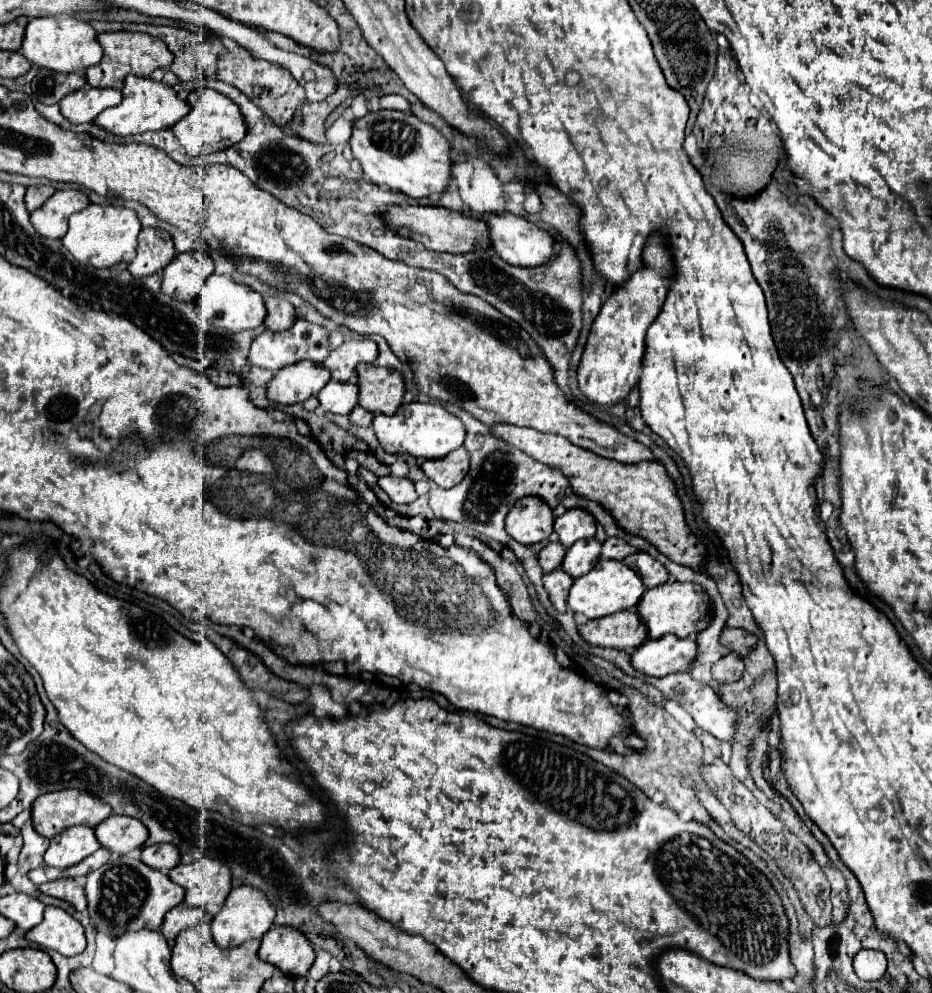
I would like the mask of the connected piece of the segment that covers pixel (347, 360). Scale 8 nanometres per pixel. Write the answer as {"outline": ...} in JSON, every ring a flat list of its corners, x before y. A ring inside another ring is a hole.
{"outline":[[370,339,346,341,340,347,332,349,332,353,320,363,324,369,330,371,332,381,356,381,356,365,358,363,374,363,378,357,378,347]]}

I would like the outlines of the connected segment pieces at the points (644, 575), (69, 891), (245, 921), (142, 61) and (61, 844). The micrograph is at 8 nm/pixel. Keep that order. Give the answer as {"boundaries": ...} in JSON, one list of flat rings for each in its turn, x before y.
{"boundaries":[[[638,551,632,557,626,557,622,563,628,565,630,569,634,569,640,575,640,579,642,579,642,583,644,583,646,589,656,587,656,585,668,581,666,567,662,563,658,563,656,559,652,559,648,553]],[[56,879,56,881,48,881,38,885,38,889,46,895,58,897,68,901,70,905,74,905,76,911,84,911,86,909,86,895,84,895,84,887,76,881,76,879]],[[240,885,234,887,232,893,228,893,224,907,214,915,212,919,212,937,216,941,216,945,220,947,236,947,244,941,250,939,260,939,272,925,274,925,274,907,270,905,270,901,266,899,266,895,256,889,256,887,248,887,248,885]],[[116,31,116,33,100,33,98,43,104,49,104,57,98,65,86,69,86,81,92,87,110,87,110,89,122,89,126,75,142,75,148,77,154,69,166,69,172,63,172,53,166,49,166,45,160,39,154,39,144,33,128,33,128,31]],[[70,827,50,839,50,847,46,849,44,861,48,867,66,869,98,851,100,843,96,841,94,829,90,827]]]}

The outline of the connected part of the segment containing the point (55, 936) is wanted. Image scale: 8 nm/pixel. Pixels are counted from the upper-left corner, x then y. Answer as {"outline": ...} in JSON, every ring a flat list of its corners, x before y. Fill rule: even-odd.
{"outline":[[46,907,44,921,24,935,28,941,44,949,54,949,64,957,78,955,86,949,82,925,64,909]]}

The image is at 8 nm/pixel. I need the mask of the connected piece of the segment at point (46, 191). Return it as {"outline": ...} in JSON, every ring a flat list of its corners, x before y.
{"outline":[[46,185,46,187,28,187,26,189,26,197,24,197,24,203,26,203,26,209,32,213,36,211,38,207,42,207,52,195,54,195,54,187]]}

